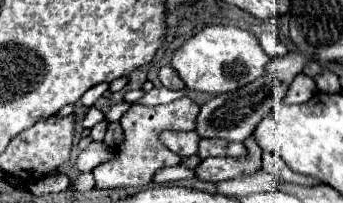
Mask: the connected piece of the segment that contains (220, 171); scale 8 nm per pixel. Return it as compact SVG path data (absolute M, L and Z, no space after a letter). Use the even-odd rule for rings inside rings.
M253 138L245 140L245 146L249 148L249 156L243 160L235 158L205 158L199 162L195 168L195 176L199 180L209 180L209 182L221 182L221 180L231 180L241 174L251 174L263 166L261 162L261 150Z

